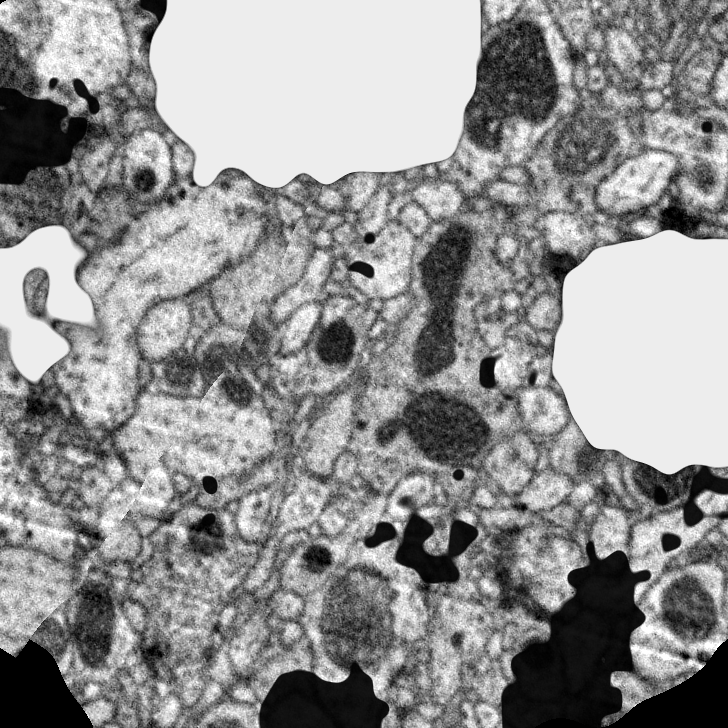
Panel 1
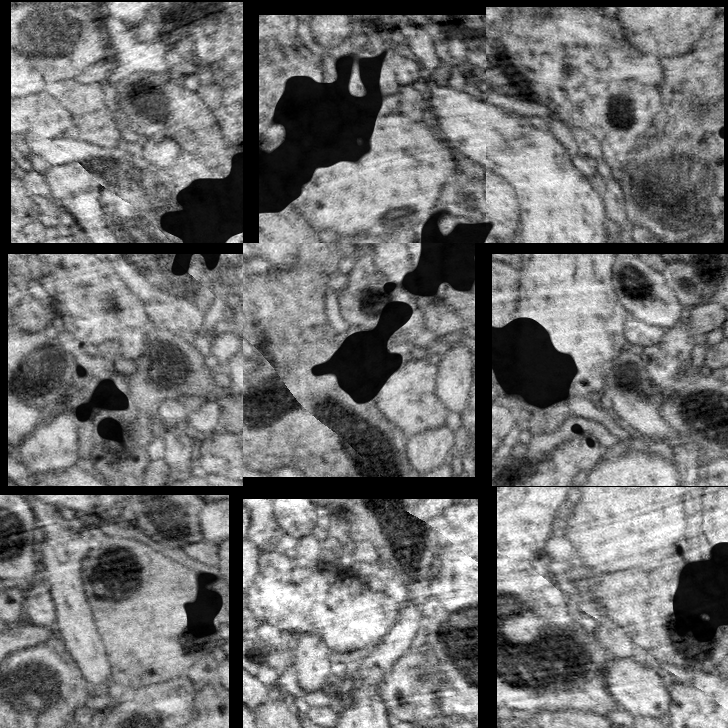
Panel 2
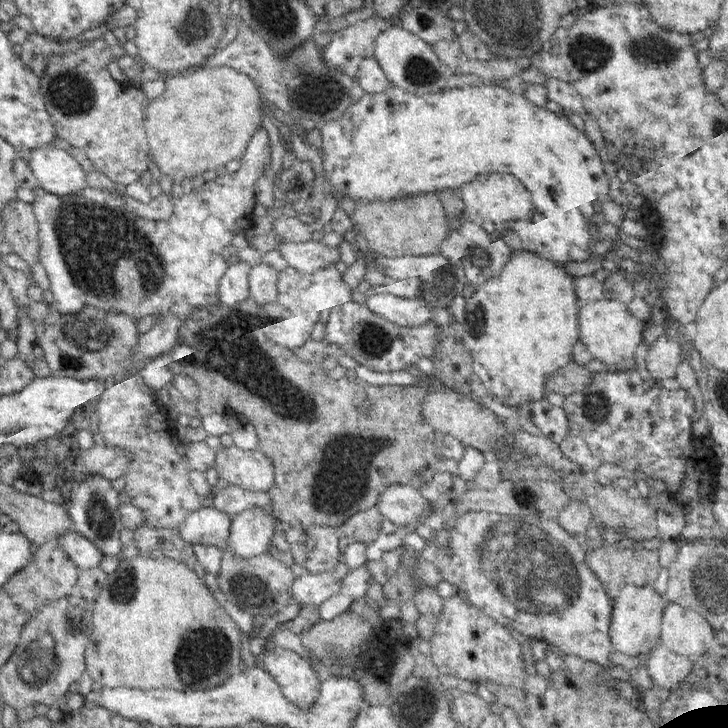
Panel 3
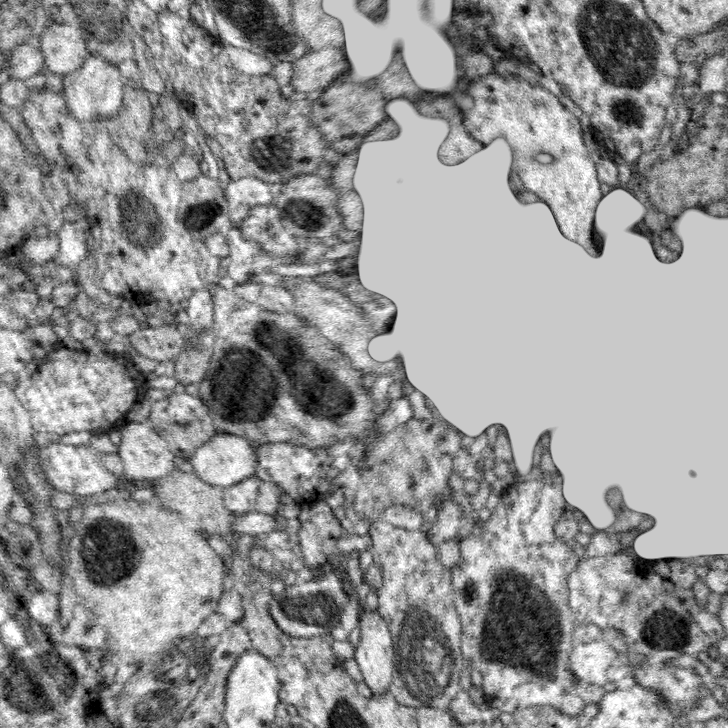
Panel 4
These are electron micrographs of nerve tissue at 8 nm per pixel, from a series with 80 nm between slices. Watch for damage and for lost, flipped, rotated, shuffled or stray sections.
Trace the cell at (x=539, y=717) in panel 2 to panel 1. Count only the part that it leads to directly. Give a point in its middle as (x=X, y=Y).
(x=573, y=14)

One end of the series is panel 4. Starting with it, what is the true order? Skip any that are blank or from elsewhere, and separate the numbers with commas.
4, 1, 3, 2

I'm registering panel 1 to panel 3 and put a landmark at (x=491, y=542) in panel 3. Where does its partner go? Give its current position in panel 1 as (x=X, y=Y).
(x=373, y=572)

